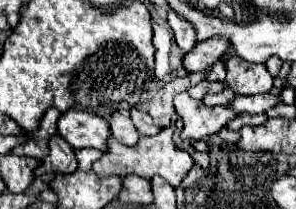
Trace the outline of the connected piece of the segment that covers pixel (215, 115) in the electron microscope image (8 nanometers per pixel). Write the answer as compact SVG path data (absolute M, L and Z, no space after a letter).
M187 91L177 93L173 103L179 119L183 121L181 139L185 141L207 139L209 135L223 129L229 119L235 117L235 111L231 111L231 107L223 107L223 105L207 107L203 101L189 97Z

